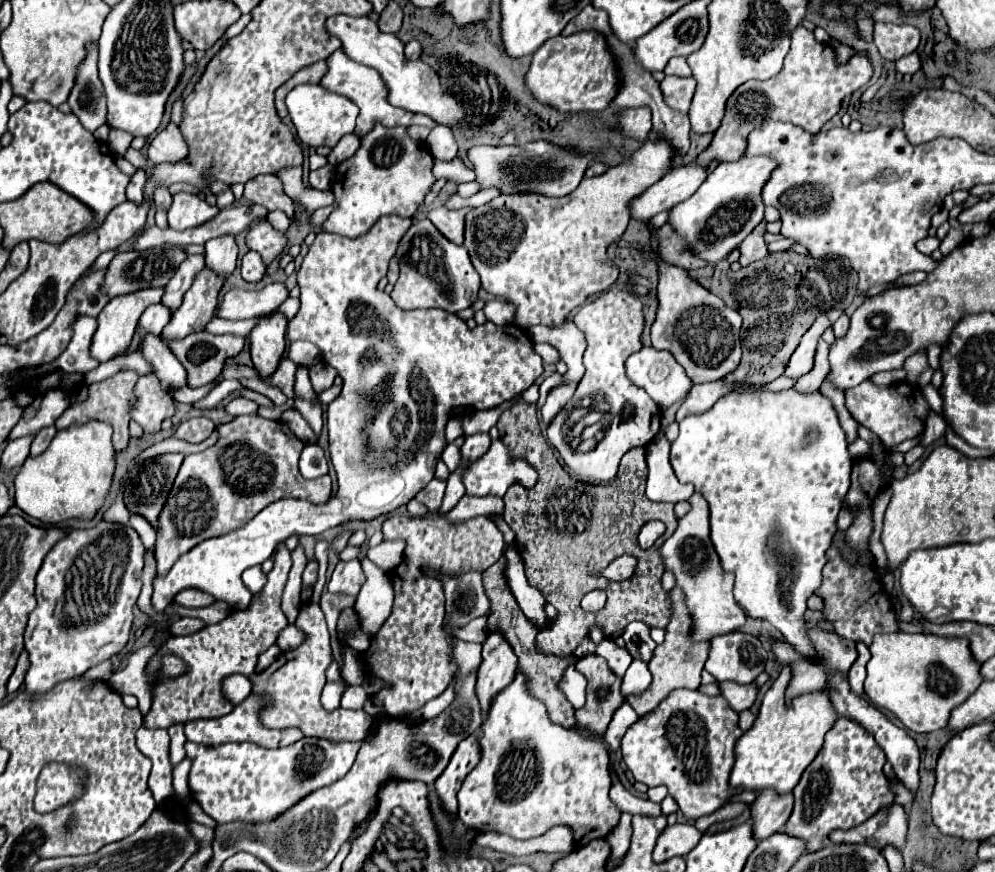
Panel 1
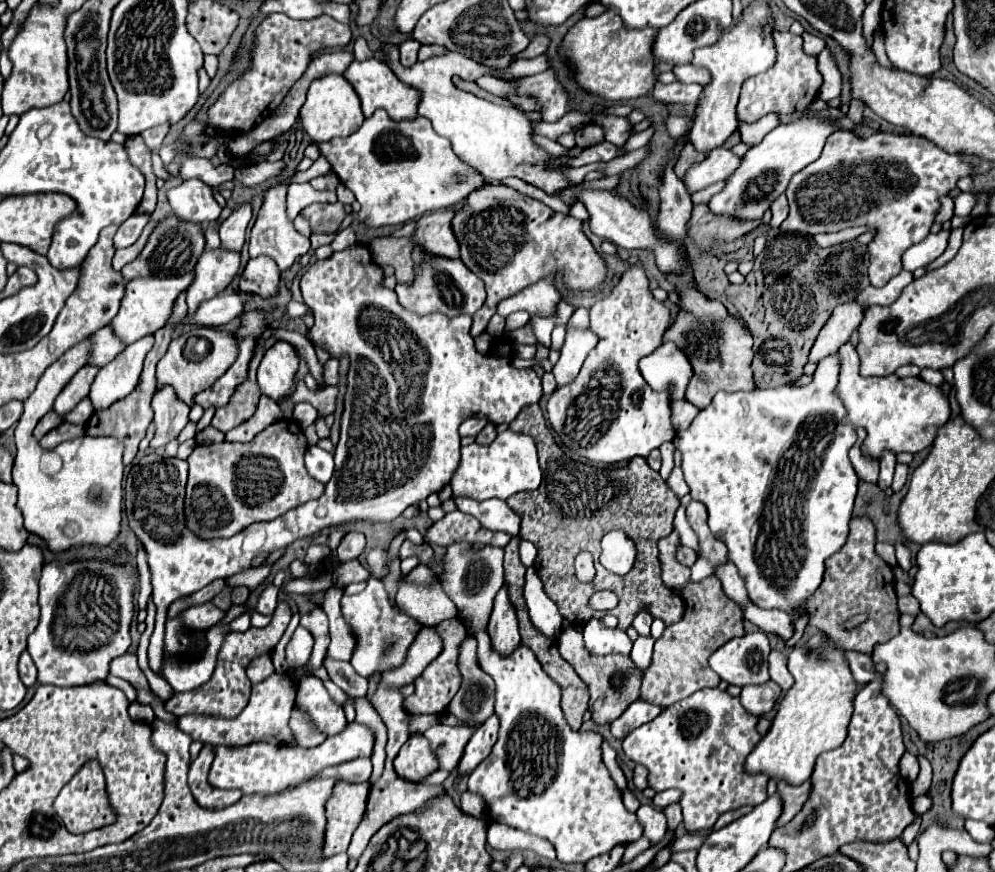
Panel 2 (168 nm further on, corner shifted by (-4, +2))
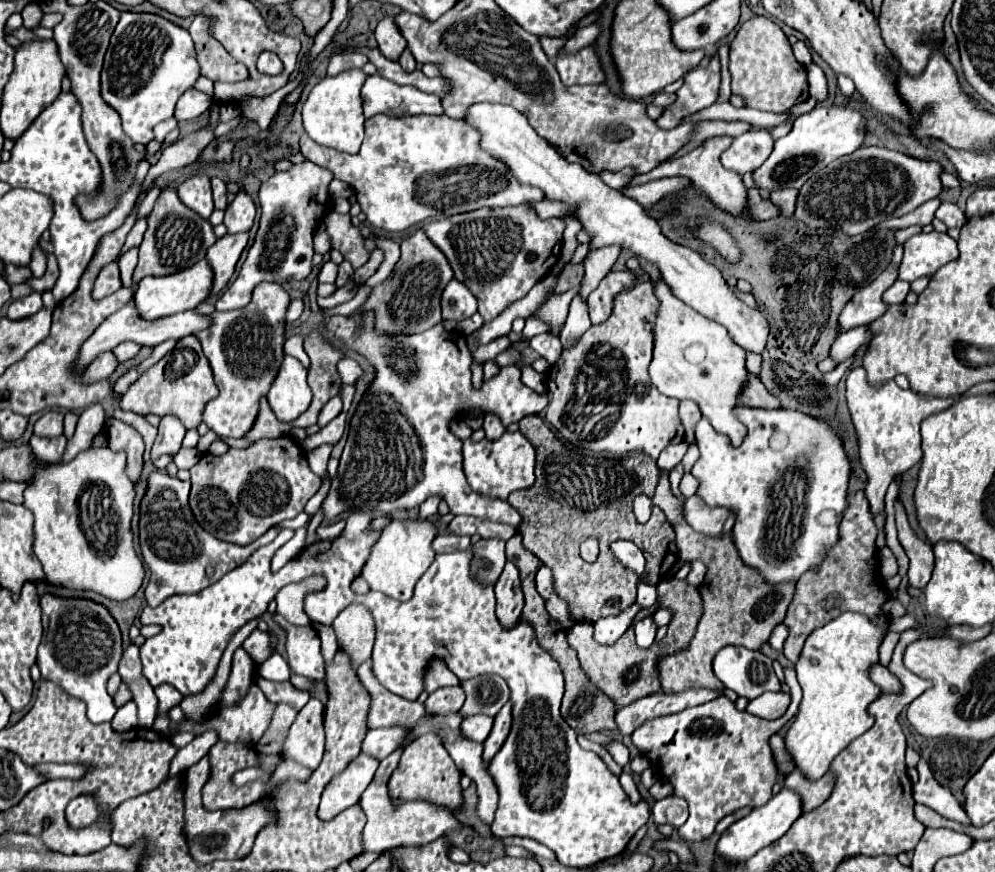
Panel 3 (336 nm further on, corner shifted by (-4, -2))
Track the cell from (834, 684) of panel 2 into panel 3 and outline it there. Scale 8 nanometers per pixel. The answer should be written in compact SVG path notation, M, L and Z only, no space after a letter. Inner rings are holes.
M861 612L839 614L809 634L801 658L795 664L803 700L785 736L787 750L809 780L821 778L833 758L845 750L853 738L859 738L873 726L875 718L871 718L867 704L875 702L881 688L871 682L869 670L879 660L879 646L885 634L887 630L883 626L873 624L873 620Z

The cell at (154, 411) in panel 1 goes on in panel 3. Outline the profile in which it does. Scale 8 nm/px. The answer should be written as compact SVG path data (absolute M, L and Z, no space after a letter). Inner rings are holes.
M175 416L161 418L159 434L157 434L153 448L151 448L151 460L157 460L163 454L175 456L181 448L183 436L185 436L185 426L179 422L179 418L175 418Z

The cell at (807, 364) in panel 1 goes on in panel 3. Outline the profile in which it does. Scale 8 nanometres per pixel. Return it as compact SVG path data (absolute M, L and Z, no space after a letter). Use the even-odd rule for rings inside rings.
M887 266L885 272L881 272L869 286L859 290L845 306L839 318L841 332L861 324L871 324L875 318L883 316L887 312L887 304L883 302L881 296L889 286L893 286L897 276L899 276L899 266Z

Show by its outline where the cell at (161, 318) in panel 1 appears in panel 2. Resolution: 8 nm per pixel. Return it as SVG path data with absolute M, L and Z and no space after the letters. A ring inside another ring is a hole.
M153 334L143 336L139 342L125 346L123 352L119 352L107 366L99 370L89 392L95 410L107 408L135 390L145 354L153 348L153 342Z

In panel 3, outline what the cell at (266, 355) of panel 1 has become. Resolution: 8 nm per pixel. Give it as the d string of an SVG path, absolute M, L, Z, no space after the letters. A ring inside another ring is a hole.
M285 356L283 366L267 394L271 410L281 422L293 422L309 408L311 398L313 392L307 384L307 370L297 358Z

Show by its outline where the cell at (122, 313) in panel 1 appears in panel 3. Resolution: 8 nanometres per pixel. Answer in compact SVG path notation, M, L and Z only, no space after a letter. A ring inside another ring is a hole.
M205 258L203 262L197 262L195 266L191 266L189 270L181 270L179 274L169 274L163 278L147 276L137 284L137 292L135 292L137 310L143 318L149 318L149 320L171 316L183 310L193 310L197 304L201 304L211 294L211 280L213 280L211 266Z

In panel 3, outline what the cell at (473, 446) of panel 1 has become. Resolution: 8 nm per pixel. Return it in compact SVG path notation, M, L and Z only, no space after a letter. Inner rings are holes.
M485 414L483 428L485 428L485 434L487 434L485 438L487 440L497 440L505 432L505 426L501 424L501 420L499 420L497 414Z

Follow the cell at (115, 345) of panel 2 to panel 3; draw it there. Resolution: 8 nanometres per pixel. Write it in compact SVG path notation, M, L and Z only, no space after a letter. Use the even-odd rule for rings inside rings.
M123 342L123 344L119 344L113 352L117 354L119 362L125 362L125 360L131 360L139 350L141 350L139 344L135 344L135 342Z

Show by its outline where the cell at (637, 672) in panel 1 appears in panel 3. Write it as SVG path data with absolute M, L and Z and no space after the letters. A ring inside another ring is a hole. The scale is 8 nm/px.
M647 614L645 618L641 618L637 624L635 624L635 636L637 636L637 644L641 648L649 648L653 642L655 642L655 634L657 634L657 624L653 622L653 616Z

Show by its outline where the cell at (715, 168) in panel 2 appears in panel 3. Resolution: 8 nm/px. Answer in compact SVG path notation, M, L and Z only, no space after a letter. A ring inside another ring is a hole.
M753 128L731 142L731 146L721 154L721 164L737 174L753 172L767 160L773 144L775 140L769 130Z

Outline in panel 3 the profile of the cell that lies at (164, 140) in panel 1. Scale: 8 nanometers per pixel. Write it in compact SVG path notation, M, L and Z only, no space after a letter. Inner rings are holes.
M213 178L213 180L211 180L211 186L213 186L215 208L217 208L217 210L225 210L225 208L227 208L227 186L225 186L225 182L219 180L219 178Z

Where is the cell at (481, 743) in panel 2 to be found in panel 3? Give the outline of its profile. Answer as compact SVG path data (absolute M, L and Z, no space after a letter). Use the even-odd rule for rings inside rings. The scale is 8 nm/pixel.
M507 702L507 704L499 710L499 714L495 716L493 730L491 730L489 738L487 738L485 744L483 744L483 746L485 746L485 752L483 752L483 760L485 760L485 762L491 762L493 756L501 750L501 746L503 746L503 742L505 742L509 730L511 730L511 722L513 722L513 718L511 718L511 702Z

